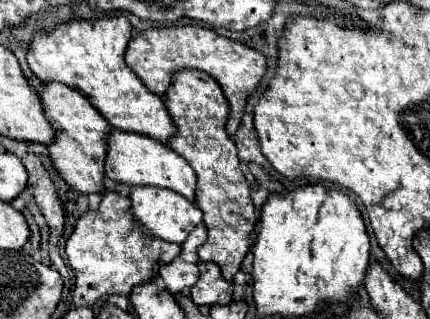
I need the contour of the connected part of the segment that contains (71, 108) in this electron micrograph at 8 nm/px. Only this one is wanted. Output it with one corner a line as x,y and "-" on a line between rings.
44,83
38,91
44,115
54,129
54,141
48,145
48,155
60,177
80,193
100,193
104,179
106,135
110,125
76,89
60,83

